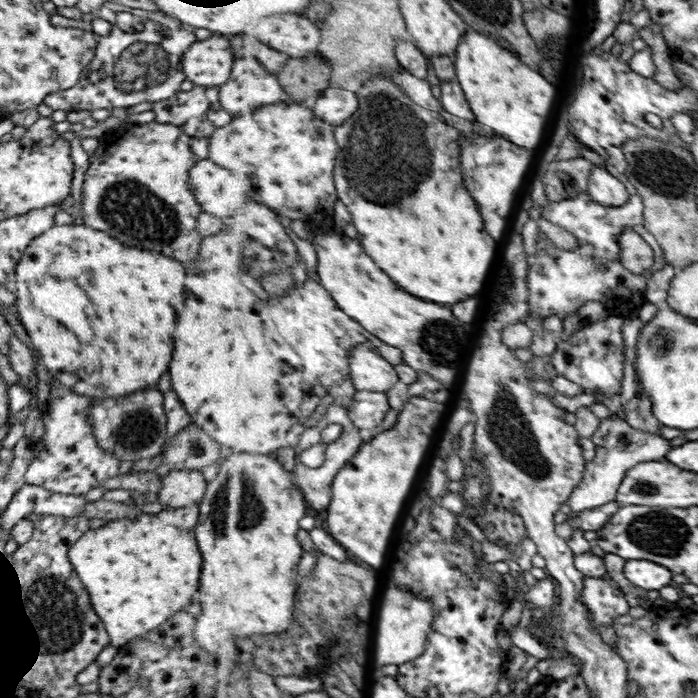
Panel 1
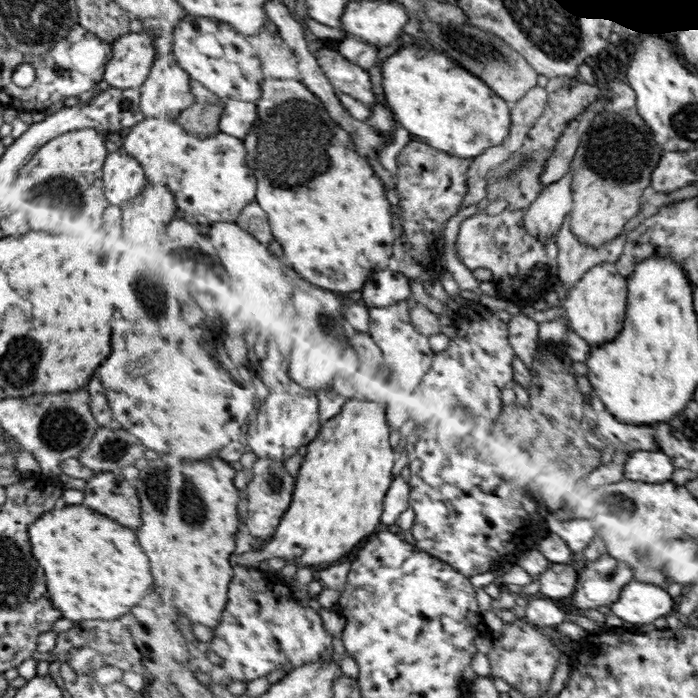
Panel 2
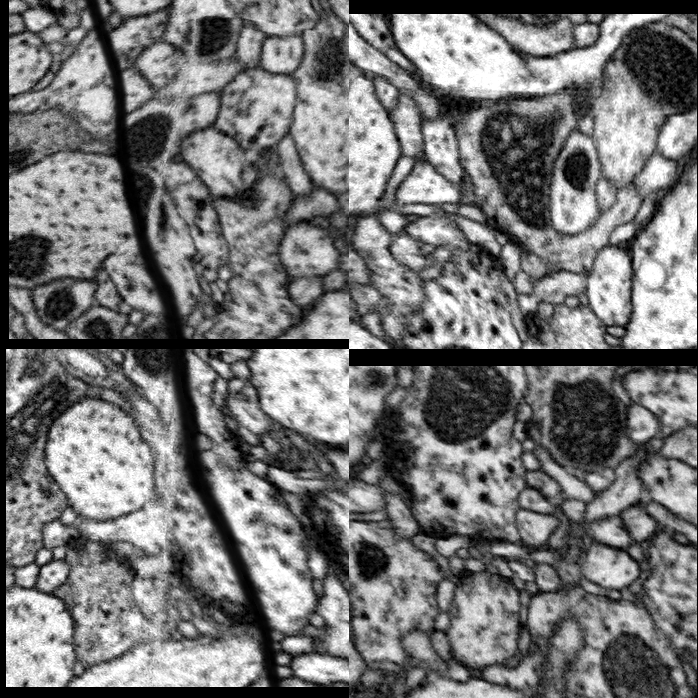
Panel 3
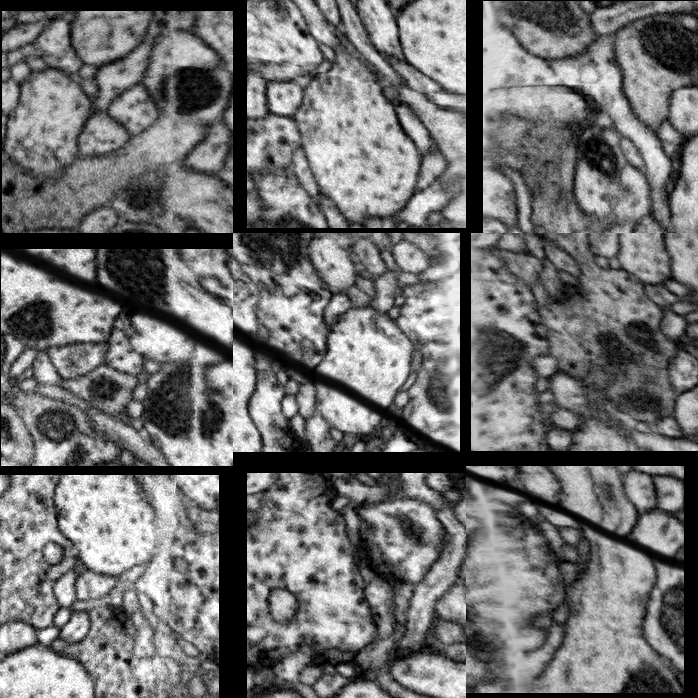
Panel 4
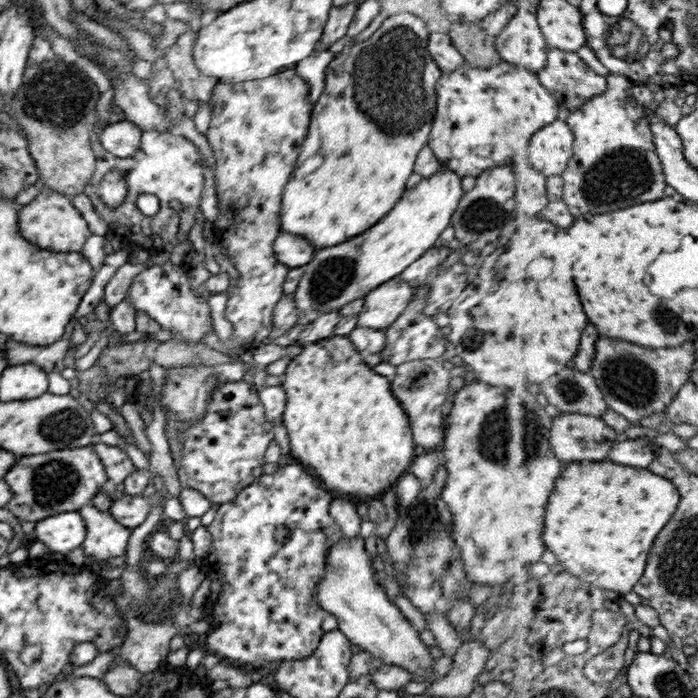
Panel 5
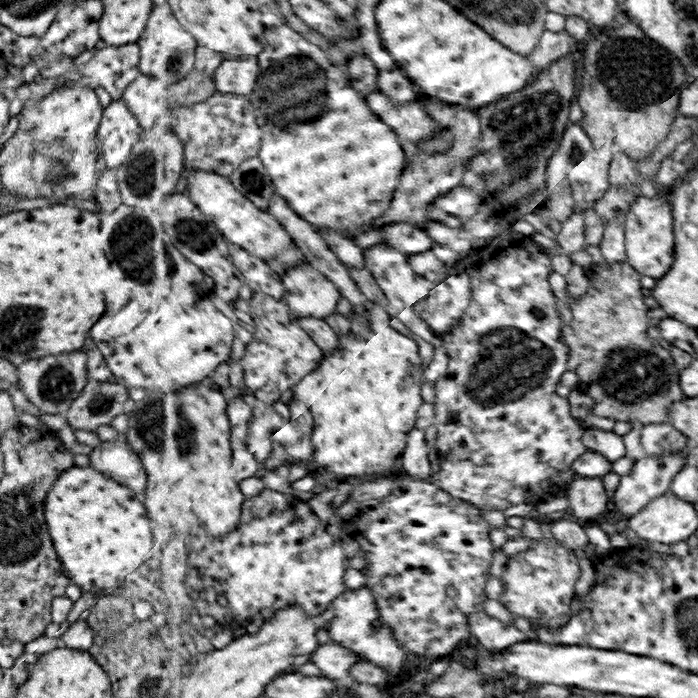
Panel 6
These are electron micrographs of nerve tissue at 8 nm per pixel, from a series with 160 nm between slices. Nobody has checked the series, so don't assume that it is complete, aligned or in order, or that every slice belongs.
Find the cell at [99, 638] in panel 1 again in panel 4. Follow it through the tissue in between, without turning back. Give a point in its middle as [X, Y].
[65, 446]

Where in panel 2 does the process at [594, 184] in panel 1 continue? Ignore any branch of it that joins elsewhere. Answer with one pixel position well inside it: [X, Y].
[546, 217]

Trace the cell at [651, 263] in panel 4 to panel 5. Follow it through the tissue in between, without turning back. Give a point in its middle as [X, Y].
[51, 223]

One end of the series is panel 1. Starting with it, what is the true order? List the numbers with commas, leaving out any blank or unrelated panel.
1, 5, 2, 6, 3, 4

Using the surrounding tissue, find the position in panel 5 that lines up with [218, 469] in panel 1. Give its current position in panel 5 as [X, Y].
[535, 408]

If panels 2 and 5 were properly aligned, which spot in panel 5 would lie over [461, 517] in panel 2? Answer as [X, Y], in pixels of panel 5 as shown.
[214, 448]

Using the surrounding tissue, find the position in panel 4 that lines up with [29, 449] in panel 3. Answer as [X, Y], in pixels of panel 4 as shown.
[39, 510]

